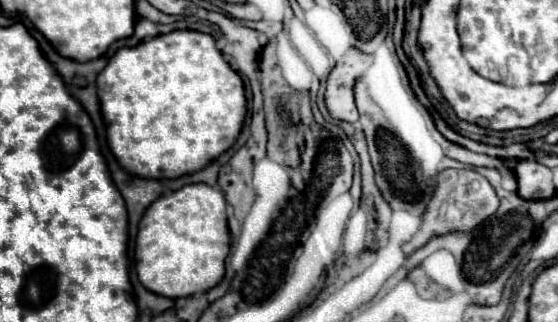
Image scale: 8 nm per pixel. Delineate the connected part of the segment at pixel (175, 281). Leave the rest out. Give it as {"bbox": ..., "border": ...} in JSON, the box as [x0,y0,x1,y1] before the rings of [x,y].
{"bbox":[135,183,231,299],"border":[[[205,183],[185,185],[175,193],[163,195],[155,203],[151,203],[139,223],[135,245],[135,269],[143,287],[171,299],[187,297],[199,291],[205,293],[213,289],[225,275],[225,259],[231,249],[231,233],[227,227],[225,209],[227,209],[225,195],[219,189],[209,187]]]}

